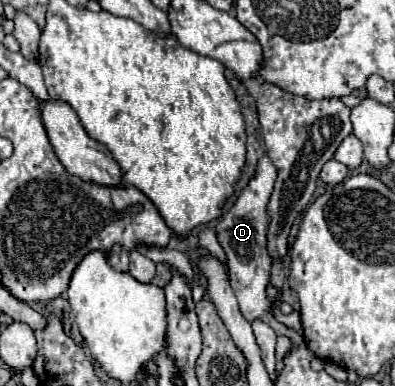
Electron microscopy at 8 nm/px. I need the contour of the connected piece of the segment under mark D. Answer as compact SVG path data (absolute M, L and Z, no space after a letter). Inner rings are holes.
M262 156L256 164L256 174L250 178L248 186L240 192L240 196L236 198L236 202L228 208L228 212L224 212L220 216L220 222L216 224L216 238L220 242L220 246L226 252L226 260L228 260L228 276L230 276L230 286L238 298L240 304L240 312L248 322L254 320L262 320L266 322L277 336L287 336L293 339L292 348L303 343L303 337L286 328L278 322L272 314L270 314L270 298L266 294L268 282L270 282L270 266L272 266L272 258L268 256L266 250L266 242L268 242L268 226L270 226L270 212L268 212L268 202L274 190L274 182L276 182L278 170L272 164L272 160L268 156Z

